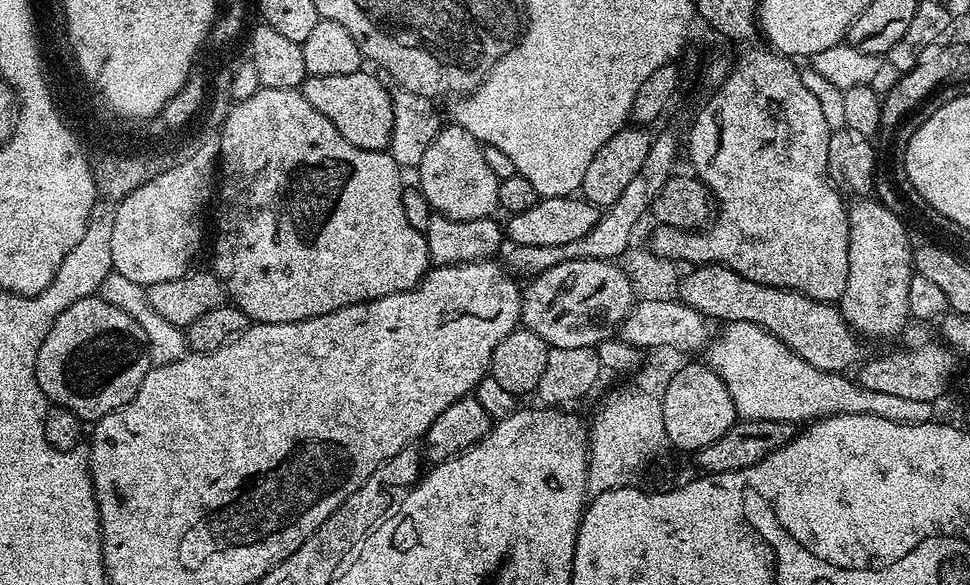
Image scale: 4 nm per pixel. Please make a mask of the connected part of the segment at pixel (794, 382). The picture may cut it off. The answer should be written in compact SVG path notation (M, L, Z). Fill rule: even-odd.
M728 322L721 328L724 329L721 332L719 329L718 335L706 349L706 363L719 374L722 382L726 382L726 390L730 390L730 398L734 398L737 417L746 420L786 420L794 425L799 425L800 420L811 422L821 416L838 414L874 414L899 424L927 424L933 419L933 402L917 402L911 398L898 398L895 394L882 394L879 390L866 390L855 379L847 380L847 375L818 370L818 366L810 366L810 362L798 358L790 346L762 326L750 322Z

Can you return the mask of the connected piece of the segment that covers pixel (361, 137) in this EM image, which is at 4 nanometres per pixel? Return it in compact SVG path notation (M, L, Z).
M367 70L354 74L330 74L329 76L308 76L302 85L306 102L318 110L338 130L346 142L371 152L385 151L392 143L394 110L392 94L384 87L378 75L371 76Z

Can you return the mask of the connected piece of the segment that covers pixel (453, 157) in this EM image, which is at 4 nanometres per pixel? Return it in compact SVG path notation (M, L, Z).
M455 122L449 125L449 128L448 125L441 127L426 154L422 154L422 162L418 165L418 187L428 199L430 207L441 216L455 220L477 220L492 216L500 208L498 186L501 181L494 170L490 170L483 147L474 134Z

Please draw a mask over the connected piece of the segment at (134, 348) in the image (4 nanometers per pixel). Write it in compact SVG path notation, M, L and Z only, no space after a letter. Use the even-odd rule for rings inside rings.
M97 294L74 302L74 306L66 306L66 310L58 314L54 326L50 326L50 334L46 334L38 350L36 377L49 405L70 410L82 422L95 422L126 406L126 402L138 394L138 386L142 386L142 378L146 378L151 367L153 363L146 330L142 330L142 326L138 326L138 322L130 318L126 310L106 302L103 296Z

